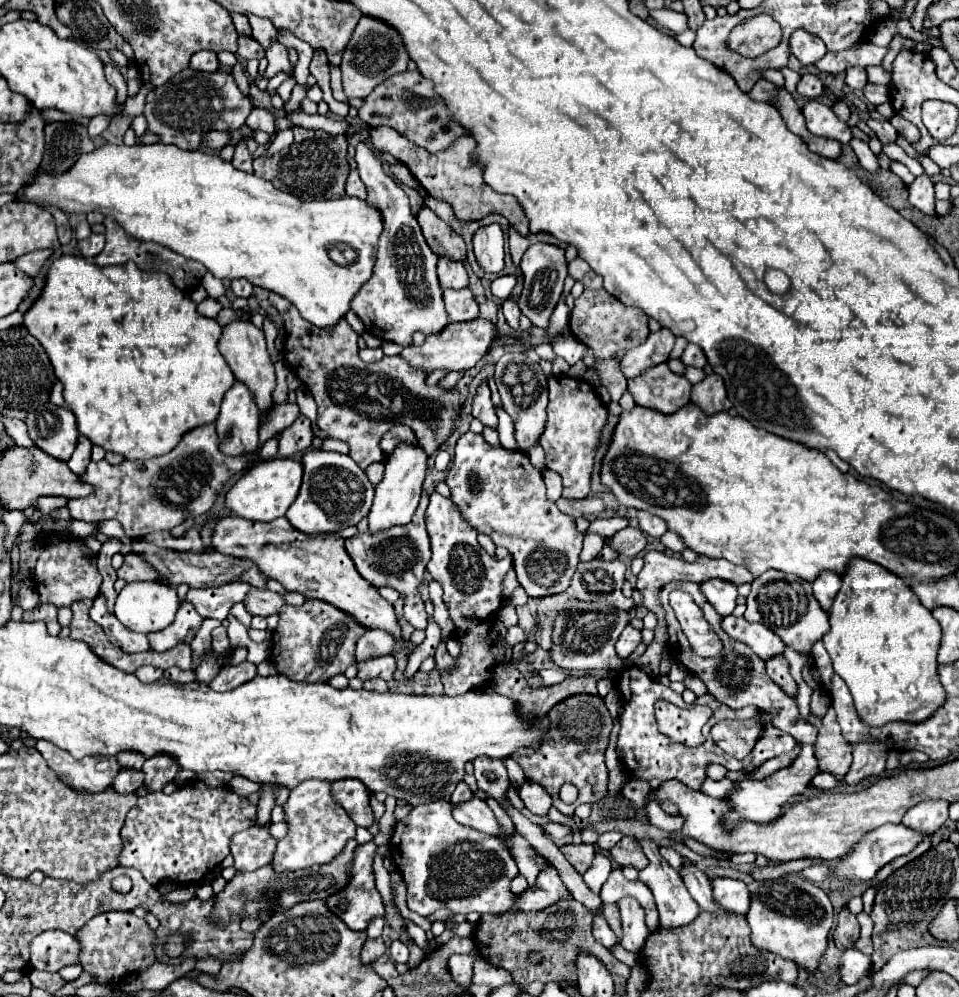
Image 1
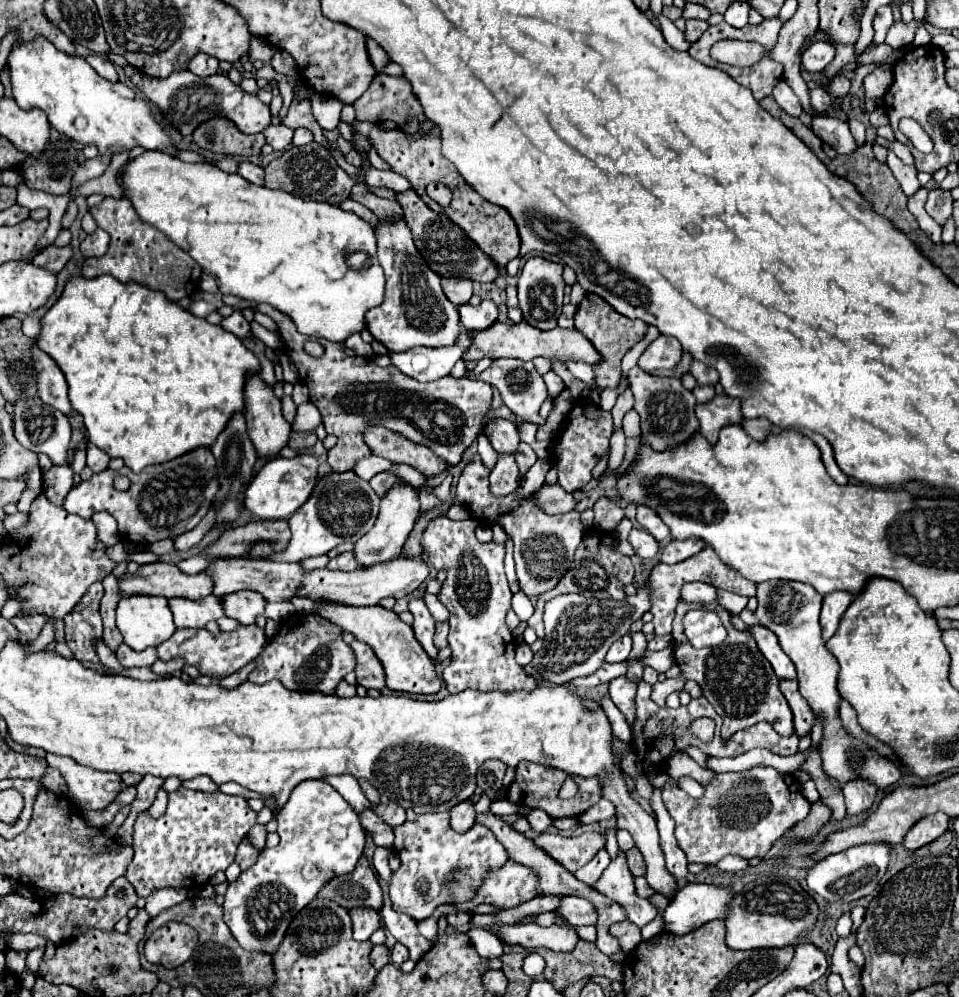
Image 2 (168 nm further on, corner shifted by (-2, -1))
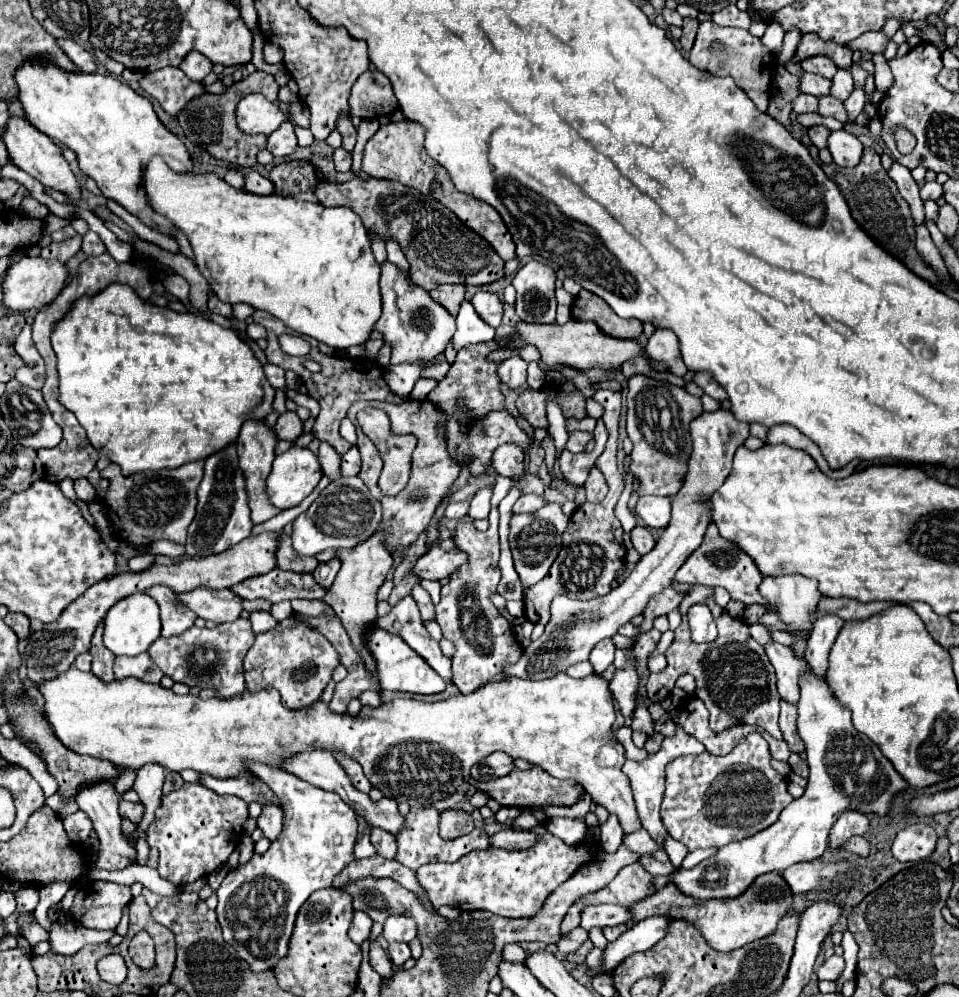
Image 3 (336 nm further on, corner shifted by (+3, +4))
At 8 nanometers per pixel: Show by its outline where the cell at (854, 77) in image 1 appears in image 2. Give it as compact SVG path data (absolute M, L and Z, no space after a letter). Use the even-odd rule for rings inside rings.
M835 75L835 79L827 85L827 93L831 97L843 97L849 93L849 87L851 87L849 79L845 79L843 75Z

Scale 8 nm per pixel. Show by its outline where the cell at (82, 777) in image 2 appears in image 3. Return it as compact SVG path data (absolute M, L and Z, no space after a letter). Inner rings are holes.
M98 780L98 782L90 782L90 784L84 784L78 788L78 794L76 794L76 804L80 810L84 810L92 824L94 824L94 830L98 834L98 840L100 840L100 848L98 848L98 858L92 866L96 869L104 870L122 870L128 866L130 860L136 860L136 850L128 844L128 840L122 836L120 832L120 814L118 814L118 802L120 802L120 796L114 788L114 782L110 780Z

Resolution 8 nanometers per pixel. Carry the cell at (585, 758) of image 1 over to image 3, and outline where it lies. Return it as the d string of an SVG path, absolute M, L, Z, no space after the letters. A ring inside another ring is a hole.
M532 766L530 770L514 768L510 774L502 776L502 778L496 778L496 780L490 780L490 782L482 782L476 788L488 792L490 798L500 802L500 806L518 806L518 808L528 808L528 806L574 806L584 794L582 784L578 784L574 780L558 780L558 778L546 774L538 766Z

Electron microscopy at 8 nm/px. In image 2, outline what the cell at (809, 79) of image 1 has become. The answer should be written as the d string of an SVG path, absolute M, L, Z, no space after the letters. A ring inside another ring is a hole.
M817 87L817 89L811 89L811 105L817 113L829 113L833 103L831 103L831 97L829 93L823 89L823 87Z

